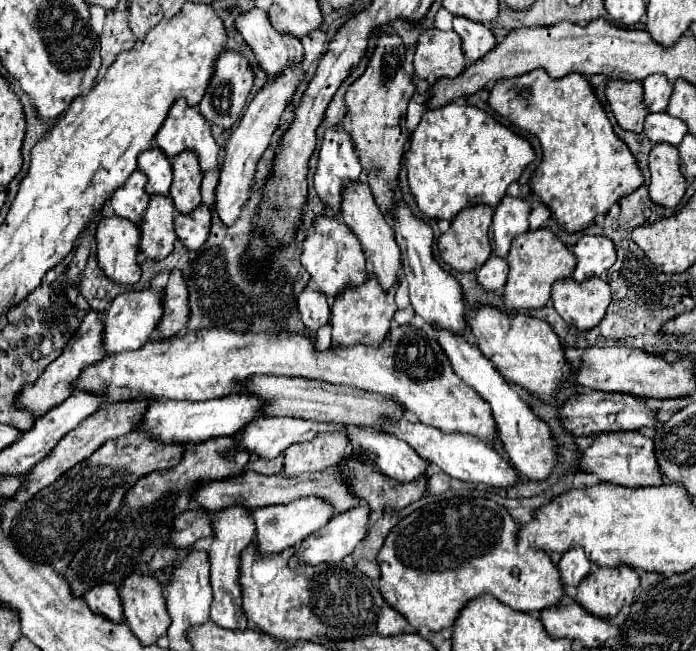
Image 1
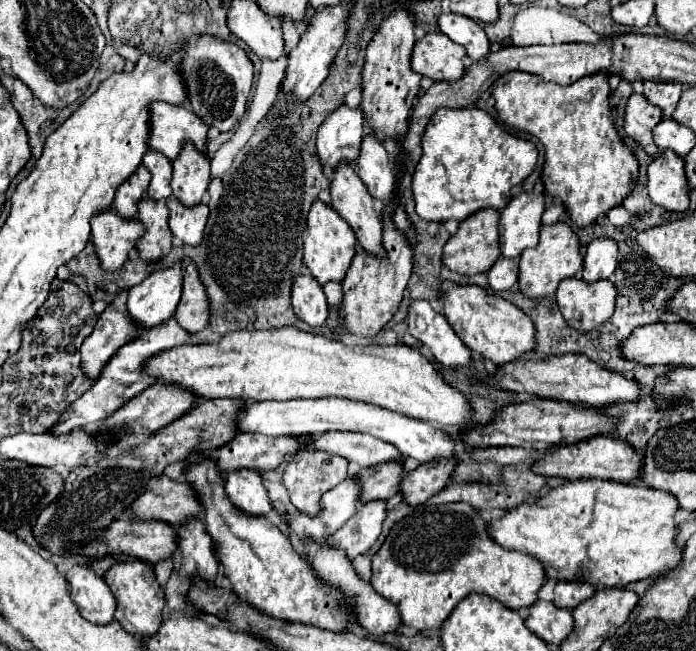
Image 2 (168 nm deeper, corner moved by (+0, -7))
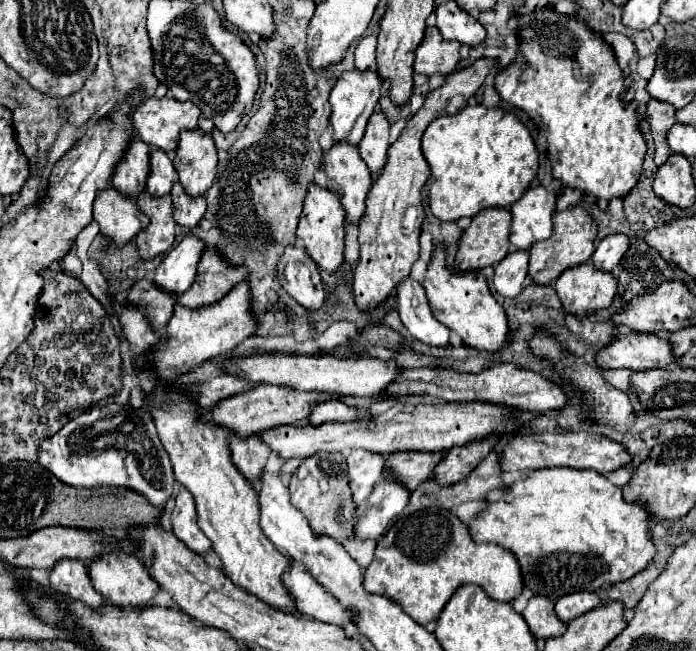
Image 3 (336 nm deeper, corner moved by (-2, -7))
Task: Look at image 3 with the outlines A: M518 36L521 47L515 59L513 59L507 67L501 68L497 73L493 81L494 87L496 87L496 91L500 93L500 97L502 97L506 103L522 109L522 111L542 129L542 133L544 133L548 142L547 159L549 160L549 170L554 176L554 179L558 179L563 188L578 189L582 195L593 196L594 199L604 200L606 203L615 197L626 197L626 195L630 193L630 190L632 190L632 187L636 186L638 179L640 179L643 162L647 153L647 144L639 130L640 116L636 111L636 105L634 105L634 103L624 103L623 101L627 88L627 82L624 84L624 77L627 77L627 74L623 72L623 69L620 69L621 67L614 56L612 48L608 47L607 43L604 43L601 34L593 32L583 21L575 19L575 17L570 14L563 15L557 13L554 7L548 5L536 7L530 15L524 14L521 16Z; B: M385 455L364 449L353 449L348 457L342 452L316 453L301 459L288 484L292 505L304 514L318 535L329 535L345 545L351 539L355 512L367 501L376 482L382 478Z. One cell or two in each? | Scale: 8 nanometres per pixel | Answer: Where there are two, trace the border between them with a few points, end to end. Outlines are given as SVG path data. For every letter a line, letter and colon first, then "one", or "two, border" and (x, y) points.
A: one
B: two, border (347, 458), (347, 484), (350, 491), (350, 500), (356, 508)

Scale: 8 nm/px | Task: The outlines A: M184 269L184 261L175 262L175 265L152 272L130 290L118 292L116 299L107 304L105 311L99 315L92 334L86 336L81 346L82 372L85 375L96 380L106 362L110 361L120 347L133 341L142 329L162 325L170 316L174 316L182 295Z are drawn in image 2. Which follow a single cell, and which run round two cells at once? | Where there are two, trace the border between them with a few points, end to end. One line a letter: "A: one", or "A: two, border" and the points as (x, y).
A: two, border (129, 290), (126, 308), (141, 329)

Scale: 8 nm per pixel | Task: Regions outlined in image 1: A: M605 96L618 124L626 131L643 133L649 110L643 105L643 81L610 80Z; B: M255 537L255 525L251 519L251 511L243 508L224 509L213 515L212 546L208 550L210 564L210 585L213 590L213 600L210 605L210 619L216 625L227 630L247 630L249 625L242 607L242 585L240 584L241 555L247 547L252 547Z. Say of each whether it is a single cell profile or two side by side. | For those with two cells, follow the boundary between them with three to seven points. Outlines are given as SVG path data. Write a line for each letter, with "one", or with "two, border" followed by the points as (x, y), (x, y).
A: one
B: one

